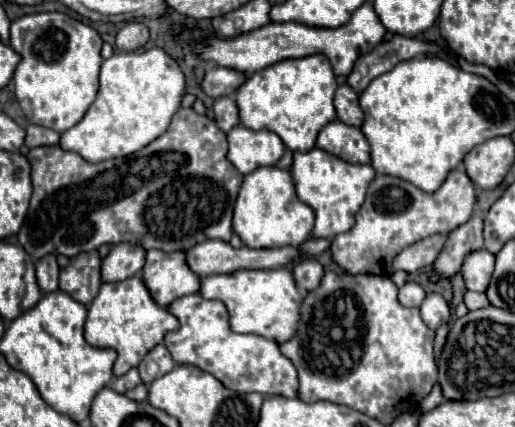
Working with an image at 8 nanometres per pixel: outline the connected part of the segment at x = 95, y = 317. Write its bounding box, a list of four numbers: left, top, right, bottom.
[84,276,178,376]

